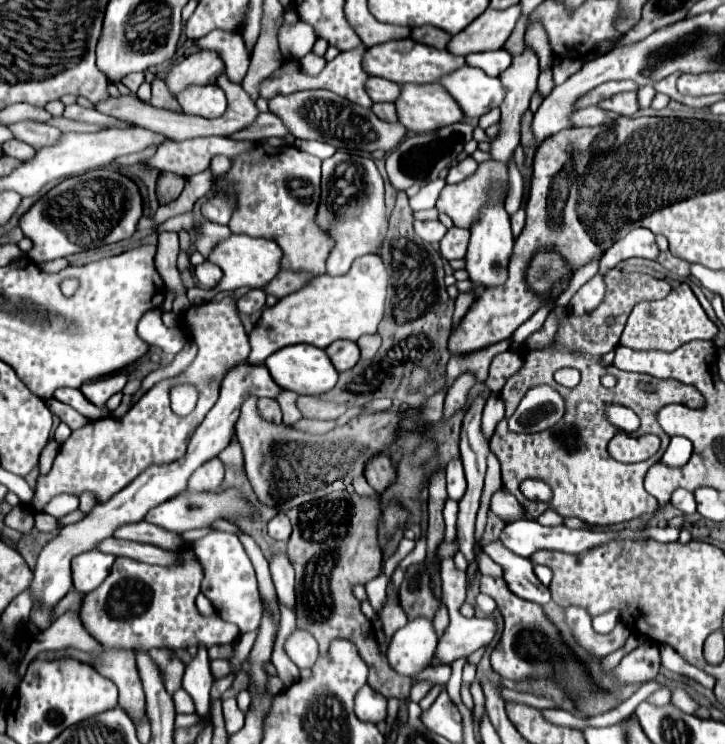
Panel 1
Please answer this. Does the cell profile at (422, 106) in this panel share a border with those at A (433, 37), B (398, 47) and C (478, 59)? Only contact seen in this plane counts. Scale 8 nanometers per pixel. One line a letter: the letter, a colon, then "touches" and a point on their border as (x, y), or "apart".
A: apart
B: touches (420, 84)
C: apart

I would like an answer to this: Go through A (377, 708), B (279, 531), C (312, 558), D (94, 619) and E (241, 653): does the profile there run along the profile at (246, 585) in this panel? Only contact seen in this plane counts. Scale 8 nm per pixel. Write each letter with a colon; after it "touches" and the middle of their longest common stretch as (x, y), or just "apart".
A: apart
B: apart
C: apart
D: touches (202, 567)
E: touches (249, 631)

